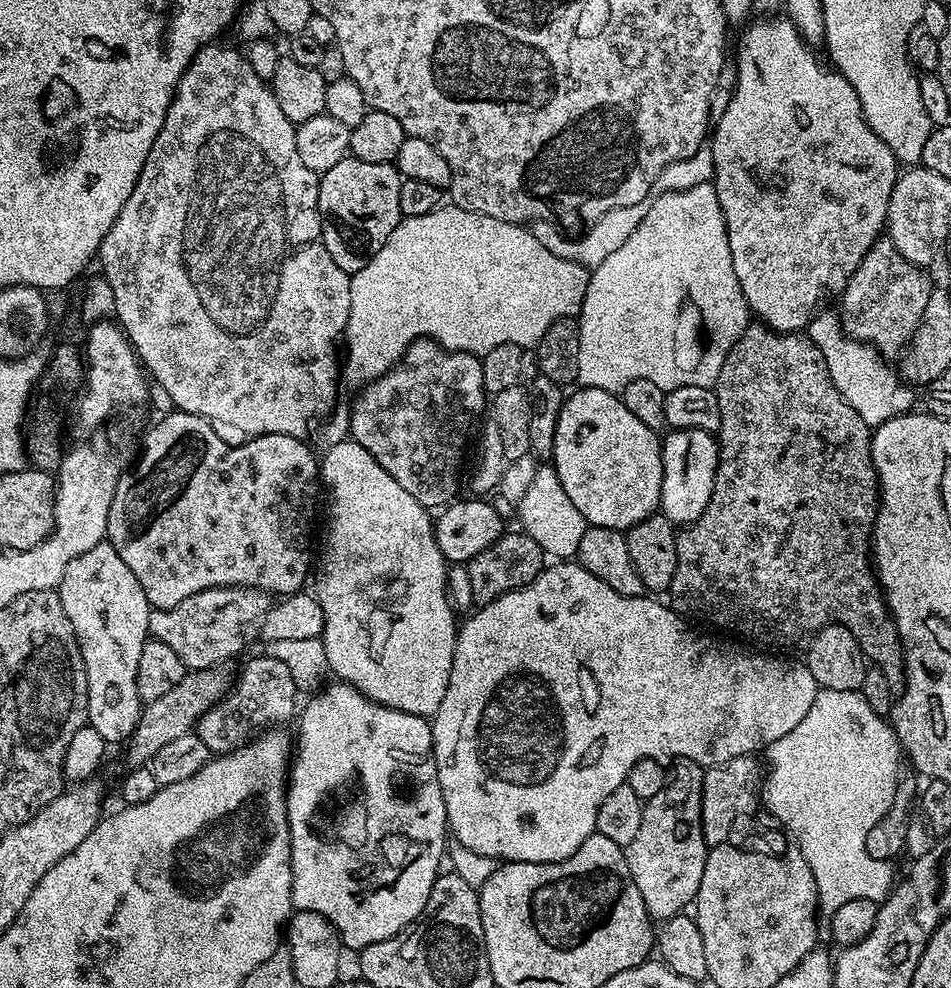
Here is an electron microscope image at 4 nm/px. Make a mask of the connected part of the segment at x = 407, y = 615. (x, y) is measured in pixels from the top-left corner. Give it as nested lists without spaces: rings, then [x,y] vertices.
[[[345,438],[328,444],[323,456],[319,457],[320,478],[325,489],[332,491],[332,501],[328,504],[328,533],[324,536],[324,549],[318,552],[318,567],[314,572],[314,595],[322,606],[322,618],[324,619],[323,642],[326,646],[326,662],[329,673],[339,683],[354,686],[376,704],[381,704],[394,710],[402,710],[406,714],[431,718],[436,715],[438,706],[442,706],[442,698],[446,698],[446,686],[450,682],[450,670],[454,662],[454,650],[456,649],[456,633],[458,631],[458,616],[452,604],[448,601],[448,570],[449,565],[444,559],[442,550],[438,550],[436,541],[436,529],[433,517],[429,509],[424,508],[378,462],[374,462],[374,454],[366,450],[366,446],[358,446],[358,442],[351,438]]]

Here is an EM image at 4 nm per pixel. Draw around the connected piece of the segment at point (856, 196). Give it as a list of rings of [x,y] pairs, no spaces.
[[[760,18],[748,28],[748,32],[744,32],[740,36],[740,45],[736,48],[736,93],[728,100],[728,109],[720,116],[720,121],[715,121],[714,127],[710,132],[710,147],[712,150],[712,180],[716,185],[716,193],[718,194],[718,206],[722,208],[724,215],[724,225],[726,226],[726,234],[730,242],[730,258],[734,262],[734,274],[738,274],[738,286],[742,286],[742,294],[746,298],[751,315],[757,321],[763,322],[769,328],[773,328],[776,332],[799,332],[803,333],[808,325],[825,306],[827,300],[835,301],[837,297],[843,293],[844,287],[850,282],[850,278],[854,274],[854,270],[858,270],[858,266],[862,262],[862,258],[866,258],[866,254],[874,246],[876,240],[881,239],[882,233],[885,231],[888,222],[888,207],[890,206],[890,194],[896,185],[896,177],[898,175],[898,161],[894,153],[890,150],[890,146],[886,146],[886,142],[882,142],[882,138],[878,138],[878,134],[874,134],[874,130],[870,130],[868,123],[864,121],[864,115],[860,109],[858,102],[858,94],[854,90],[854,86],[850,86],[850,82],[846,82],[846,78],[835,67],[829,66],[823,59],[819,60],[815,56],[813,45],[807,44],[800,37],[800,32],[792,25],[792,21],[787,18]]]

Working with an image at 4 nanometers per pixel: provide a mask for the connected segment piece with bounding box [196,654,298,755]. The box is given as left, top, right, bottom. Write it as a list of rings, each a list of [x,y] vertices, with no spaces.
[[[260,654],[237,675],[228,695],[203,715],[196,733],[211,753],[224,755],[247,743],[260,731],[286,723],[284,721],[297,711],[296,699],[298,693],[290,670],[276,658]]]

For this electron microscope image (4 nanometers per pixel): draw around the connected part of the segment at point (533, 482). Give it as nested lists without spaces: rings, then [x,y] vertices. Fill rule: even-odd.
[[[542,464],[532,476],[518,506],[521,529],[545,552],[556,560],[568,560],[575,557],[579,543],[588,523],[574,507],[574,502],[566,495],[566,490],[558,481],[556,469],[550,464]]]

